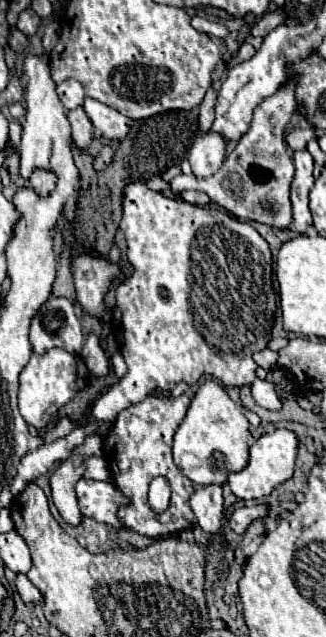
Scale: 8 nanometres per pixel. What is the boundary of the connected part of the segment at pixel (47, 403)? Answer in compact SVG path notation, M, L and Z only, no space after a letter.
M52 348L46 354L32 354L28 366L20 374L20 392L18 392L18 406L26 424L34 426L36 430L46 428L58 410L88 384L88 378L90 372L82 356L72 356L60 348Z

